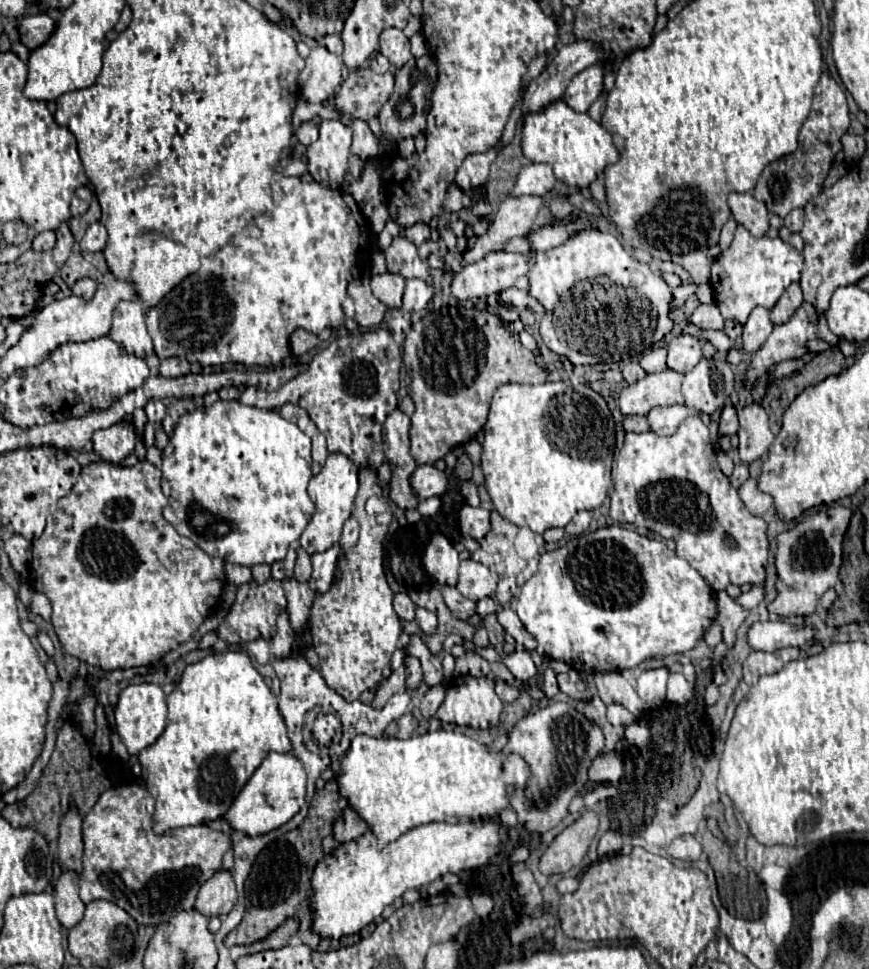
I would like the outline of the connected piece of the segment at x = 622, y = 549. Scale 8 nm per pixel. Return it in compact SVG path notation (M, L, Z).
M617 525L583 533L565 547L543 553L537 573L521 587L515 611L537 641L537 655L563 661L579 673L607 673L633 669L645 659L665 659L697 647L717 617L717 597L705 579L663 541L647 539Z

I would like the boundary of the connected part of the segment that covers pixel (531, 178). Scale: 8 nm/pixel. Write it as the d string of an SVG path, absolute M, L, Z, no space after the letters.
M529 163L521 169L515 187L511 191L513 197L519 195L547 195L553 191L557 179L553 175L553 167L547 163Z

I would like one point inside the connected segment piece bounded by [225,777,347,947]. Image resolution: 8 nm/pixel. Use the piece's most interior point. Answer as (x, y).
(271, 900)

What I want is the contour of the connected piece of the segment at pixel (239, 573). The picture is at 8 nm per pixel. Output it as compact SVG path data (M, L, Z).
M225 563L225 575L227 575L227 581L237 585L237 587L247 583L247 581L251 581L251 569L249 567L241 567L241 565Z

